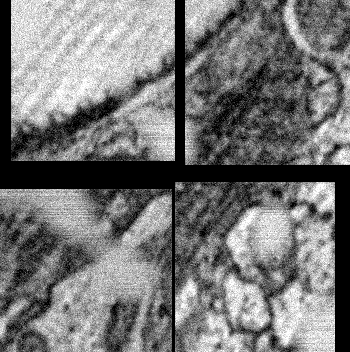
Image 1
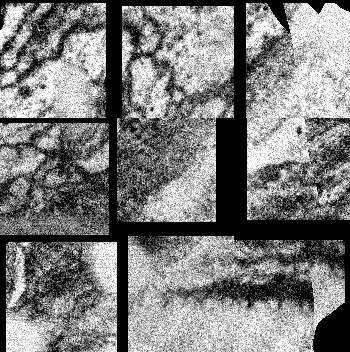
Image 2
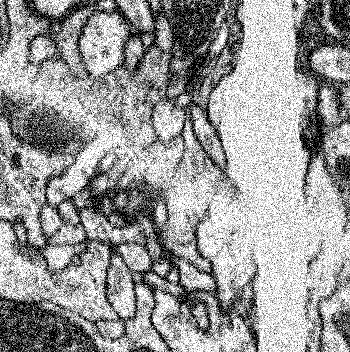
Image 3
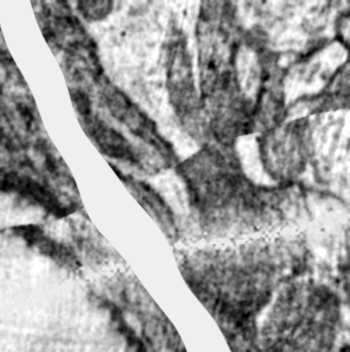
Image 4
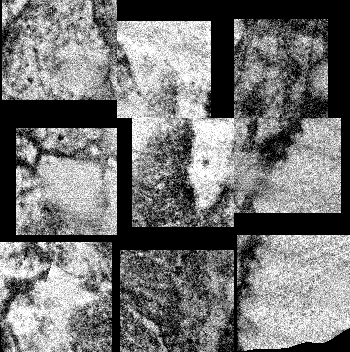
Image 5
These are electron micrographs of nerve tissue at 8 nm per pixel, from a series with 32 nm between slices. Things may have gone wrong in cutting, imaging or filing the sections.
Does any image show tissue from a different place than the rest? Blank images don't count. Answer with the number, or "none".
3

